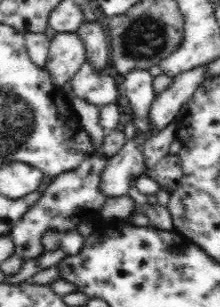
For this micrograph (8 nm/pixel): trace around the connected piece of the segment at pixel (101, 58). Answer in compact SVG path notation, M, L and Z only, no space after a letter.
M97 20L93 23L82 22L76 33L86 47L86 61L98 73L104 73L108 66L108 56L110 56L109 36L106 36Z

